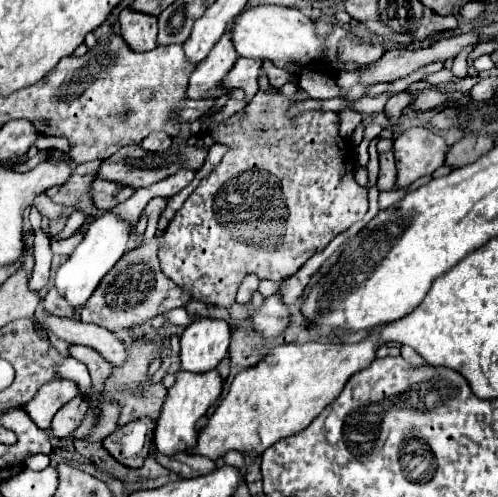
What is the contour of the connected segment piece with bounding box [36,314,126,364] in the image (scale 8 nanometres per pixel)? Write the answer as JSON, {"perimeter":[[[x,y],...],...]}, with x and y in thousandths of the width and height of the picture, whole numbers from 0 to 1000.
{"perimeter":[[[92,632],[88,644],[72,644],[72,656],[88,664],[104,664],[116,680],[133,684],[137,692],[165,692],[201,708],[201,716],[221,732],[245,732],[253,720],[241,676],[217,668],[213,660],[169,652],[145,640],[120,640],[108,632]]]}

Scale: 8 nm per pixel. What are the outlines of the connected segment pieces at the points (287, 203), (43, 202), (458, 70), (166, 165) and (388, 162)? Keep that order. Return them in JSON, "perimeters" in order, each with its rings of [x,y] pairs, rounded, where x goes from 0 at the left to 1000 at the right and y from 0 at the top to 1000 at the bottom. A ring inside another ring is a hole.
{"perimeters":[[[[542,173],[538,181],[518,181],[514,193],[506,197],[502,209],[494,209],[494,217],[486,225],[478,225],[478,241],[474,245],[446,245],[434,249],[430,258],[422,258],[422,274],[430,278],[434,290],[454,290],[458,306],[450,310],[446,326],[414,354],[402,362],[398,378],[373,398],[373,406],[365,410],[365,419],[349,431],[349,439],[341,443],[333,471],[329,471],[329,491],[321,495],[321,535],[325,547],[353,567],[365,584],[382,588],[386,604],[402,604],[426,616],[442,616],[442,620],[462,620],[474,604],[474,584],[486,567],[486,559],[502,547],[510,547],[518,559],[542,559],[542,563],[566,563],[586,555],[622,515],[631,515],[635,507],[651,503],[659,495],[659,487],[679,475],[683,467],[699,463],[707,451],[723,447],[731,439],[731,431],[739,427],[739,382],[727,378],[723,370],[715,370],[711,362],[711,338],[715,338],[715,310],[711,298],[703,294],[703,286],[695,286],[691,278],[683,278],[679,270],[679,229],[675,225],[647,225],[647,221],[622,221],[610,225],[602,233],[578,237],[578,217],[590,213],[594,201],[570,193],[558,177]],[[530,221],[542,221],[542,233],[526,233]]],[[[92,390],[72,394],[68,414],[72,414],[76,427],[80,427],[84,435],[92,435],[96,443],[124,443],[124,439],[137,435],[137,419],[133,419],[129,410],[112,410],[112,406],[104,406]]],[[[952,89],[952,93],[942,93],[940,97],[934,97],[912,119],[906,143],[914,155],[926,159],[938,151],[940,133],[936,119],[940,109],[956,95],[956,91],[958,89]]],[[[345,290],[337,298],[337,306],[325,310],[305,310],[285,302],[281,294],[253,294],[245,302],[237,302],[229,314],[205,322],[201,338],[197,338],[197,358],[205,362],[229,362],[233,370],[261,370],[261,378],[277,382],[277,378],[293,378],[309,366],[321,366],[337,354],[345,354],[353,342],[361,338],[378,338],[378,342],[402,342],[410,322],[414,322],[418,302],[414,298],[394,298],[394,294],[373,294],[365,290]]],[[[787,306],[763,310],[763,350],[759,350],[759,378],[787,382],[795,374],[795,326]]]]}

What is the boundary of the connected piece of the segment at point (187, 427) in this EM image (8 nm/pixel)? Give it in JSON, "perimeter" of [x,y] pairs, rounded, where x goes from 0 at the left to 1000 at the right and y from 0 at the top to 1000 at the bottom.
{"perimeter":[[[361,744],[353,773],[337,785],[337,797],[333,797],[329,817],[325,817],[321,841],[313,849],[313,873],[309,873],[313,905],[325,918],[349,922],[353,913],[378,909],[382,901],[390,901],[394,881],[398,881],[394,849],[442,801],[442,789],[446,789],[446,761],[434,744],[422,744],[422,748],[410,748],[410,753],[382,753],[382,748]]]}

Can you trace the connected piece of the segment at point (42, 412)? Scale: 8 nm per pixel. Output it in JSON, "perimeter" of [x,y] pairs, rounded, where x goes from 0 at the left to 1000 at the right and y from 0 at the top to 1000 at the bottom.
{"perimeter":[[[104,765],[96,773],[88,773],[80,781],[80,789],[48,817],[52,833],[68,845],[68,853],[76,861],[96,861],[100,845],[108,841],[108,833],[133,813],[141,809],[149,797],[157,797],[157,781],[149,769],[141,765]]]}

